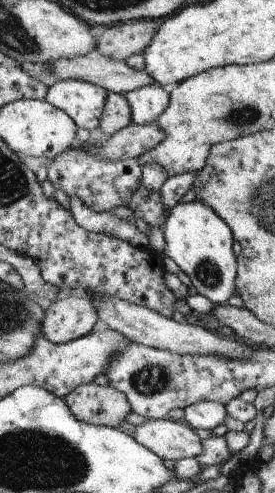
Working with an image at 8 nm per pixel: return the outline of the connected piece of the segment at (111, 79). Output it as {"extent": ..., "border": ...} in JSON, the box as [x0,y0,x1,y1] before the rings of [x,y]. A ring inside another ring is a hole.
{"extent":[45,50,154,94],"border":[[[96,50],[80,57],[45,64],[50,66],[58,80],[82,80],[117,94],[125,94],[154,83],[151,75],[144,70],[135,70],[127,66],[125,60],[104,57]]]}

